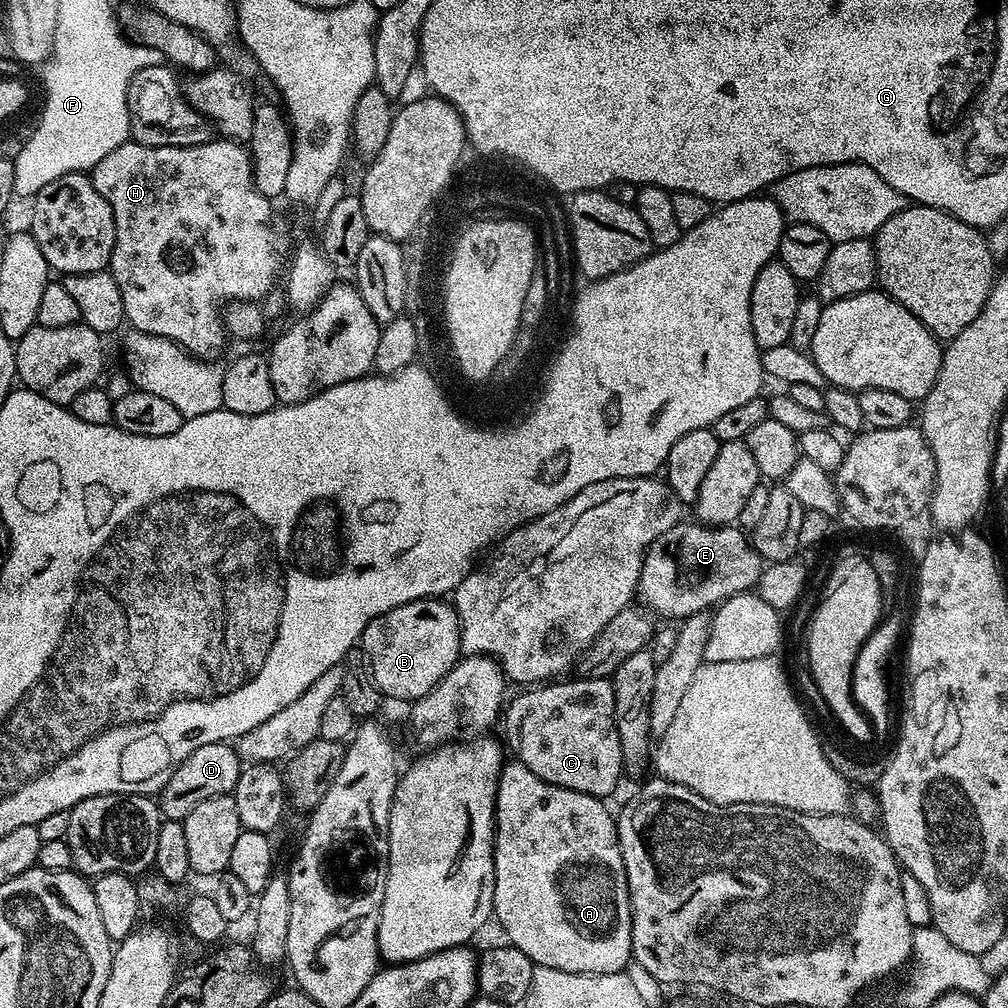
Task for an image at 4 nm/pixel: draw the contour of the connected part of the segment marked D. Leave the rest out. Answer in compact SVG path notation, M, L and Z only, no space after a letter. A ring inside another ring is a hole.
M231 743L207 744L198 746L194 754L190 754L176 767L170 782L158 794L158 807L164 820L184 821L198 806L198 802L206 802L206 798L215 796L227 796L235 790L239 774L242 769L240 753Z

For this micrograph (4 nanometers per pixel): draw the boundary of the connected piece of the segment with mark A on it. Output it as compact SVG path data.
M512 762L505 763L503 770L500 772L498 794L496 795L496 841L494 842L494 850L492 851L492 857L494 858L494 902L492 903L492 910L494 920L500 923L501 930L508 935L508 938L506 938L507 943L520 950L526 958L532 960L535 967L553 967L554 970L570 971L574 974L604 975L625 971L632 960L632 907L630 906L630 898L628 897L628 879L626 878L624 863L622 862L622 850L618 842L618 834L616 833L616 822L613 813L608 813L608 808L604 804L607 803L599 796L591 796L590 794L575 792L569 788L554 786L550 782L538 778L538 774L534 774L525 764L519 762L513 762L513 764Z

